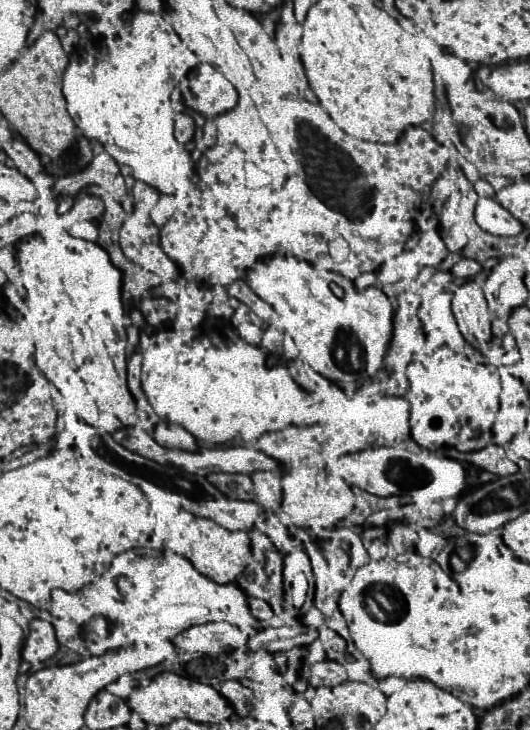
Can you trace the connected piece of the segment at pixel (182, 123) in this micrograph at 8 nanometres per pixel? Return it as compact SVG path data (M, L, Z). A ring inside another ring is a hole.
M177 113L177 117L175 117L175 137L177 137L177 141L181 145L185 145L193 137L193 131L195 131L195 121L185 113Z

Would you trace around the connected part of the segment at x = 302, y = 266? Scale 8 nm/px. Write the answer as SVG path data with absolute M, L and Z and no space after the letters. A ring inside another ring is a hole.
M267 255L259 259L247 269L245 283L277 311L283 331L297 347L297 357L311 369L347 391L359 387L381 369L385 345L391 335L393 305L379 287L357 291L347 277L287 255ZM331 281L345 289L343 301L331 293Z

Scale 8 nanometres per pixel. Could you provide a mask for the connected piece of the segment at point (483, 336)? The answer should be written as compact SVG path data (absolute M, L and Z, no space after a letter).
M465 279L453 293L451 311L465 341L477 349L483 349L491 339L491 313L481 285L475 279Z

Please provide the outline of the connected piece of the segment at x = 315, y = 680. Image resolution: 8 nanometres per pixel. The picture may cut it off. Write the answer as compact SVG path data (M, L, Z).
M321 661L321 663L315 663L315 677L311 677L311 683L315 687L333 687L333 685L339 685L347 681L347 673L345 673L345 667L337 661Z

